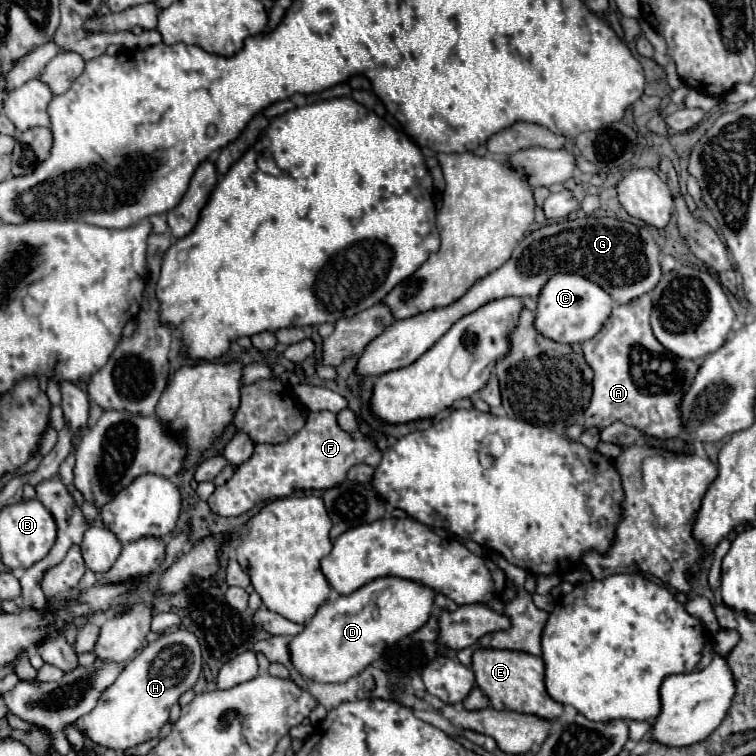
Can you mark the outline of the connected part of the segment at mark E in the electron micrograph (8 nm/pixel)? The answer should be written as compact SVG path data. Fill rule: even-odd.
M479 649L473 653L475 681L485 691L493 709L507 709L525 715L537 715L545 721L555 721L563 715L563 705L553 701L545 691L545 665L541 657L521 651Z

